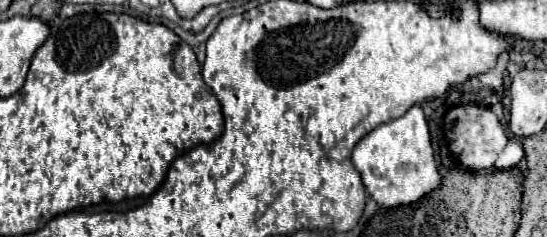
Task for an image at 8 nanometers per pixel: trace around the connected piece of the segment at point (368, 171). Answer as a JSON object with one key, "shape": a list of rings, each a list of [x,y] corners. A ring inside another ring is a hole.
{"shape":[[[410,107],[400,119],[378,125],[352,151],[352,163],[358,169],[370,197],[384,209],[416,203],[440,185],[440,173],[430,145],[430,131],[422,107]]]}

